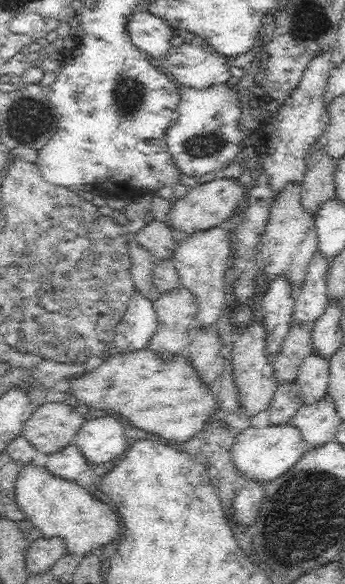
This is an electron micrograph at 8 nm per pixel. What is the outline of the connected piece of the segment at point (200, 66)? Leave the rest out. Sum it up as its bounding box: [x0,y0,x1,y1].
[159,35,231,87]

